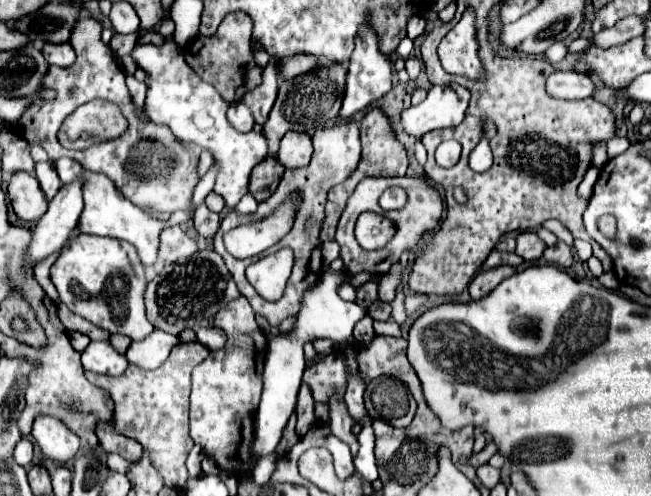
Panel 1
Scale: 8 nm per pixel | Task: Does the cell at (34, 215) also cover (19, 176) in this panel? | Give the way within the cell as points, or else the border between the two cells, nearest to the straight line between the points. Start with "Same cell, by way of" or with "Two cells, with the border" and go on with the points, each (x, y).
Same cell, by way of (31, 195)

